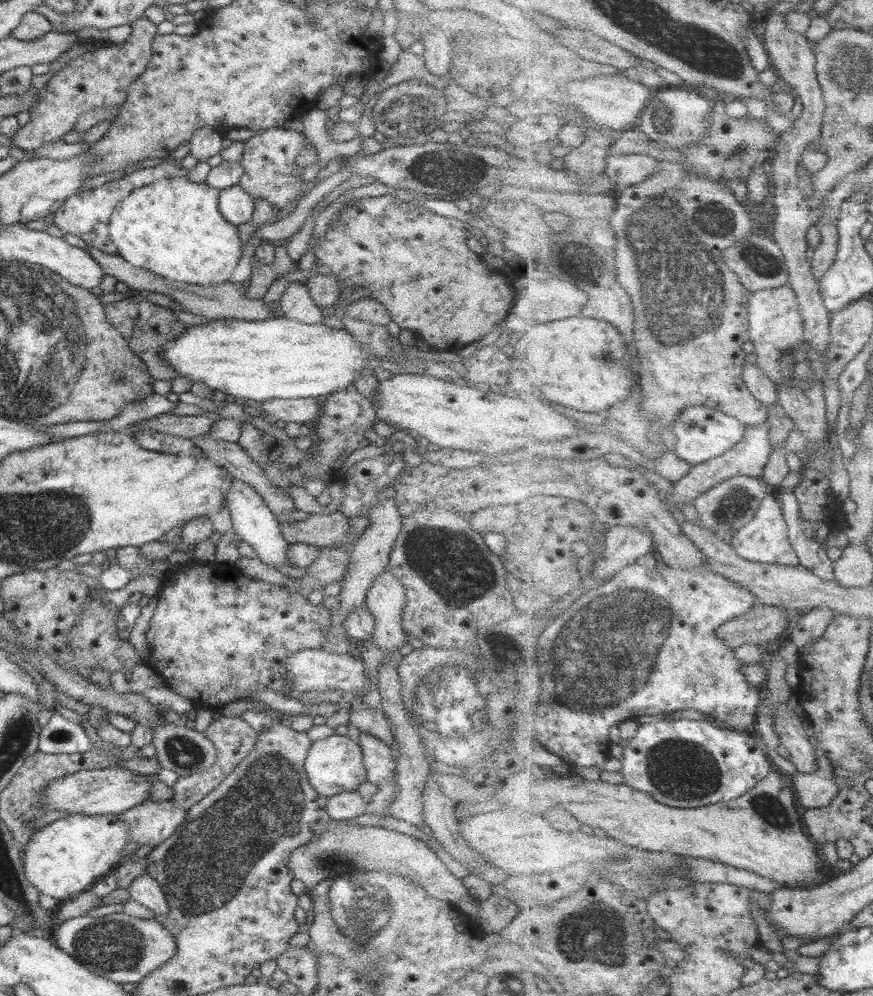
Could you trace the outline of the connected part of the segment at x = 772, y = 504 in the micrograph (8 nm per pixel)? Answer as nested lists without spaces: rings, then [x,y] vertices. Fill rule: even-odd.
[[[777,491],[769,492],[759,505],[756,515],[733,536],[731,546],[747,560],[797,566],[800,564],[800,558],[794,551],[794,546],[790,544],[789,530],[783,521],[783,512],[778,501]]]

